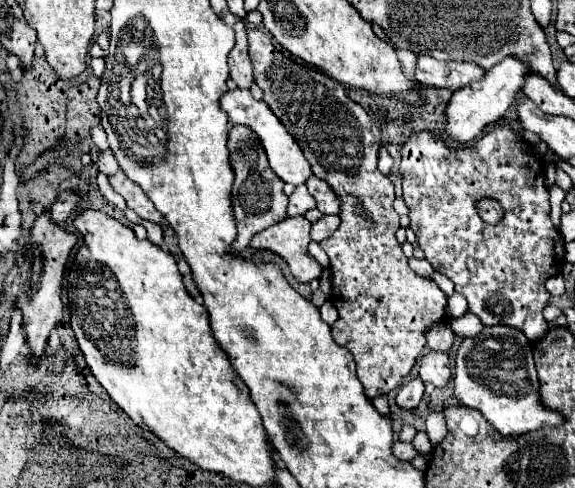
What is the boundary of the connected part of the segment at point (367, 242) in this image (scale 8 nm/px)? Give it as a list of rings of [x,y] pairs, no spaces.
[[[249,29],[249,57],[255,67],[255,83],[265,91],[265,103],[283,123],[283,127],[293,135],[301,147],[305,159],[311,163],[313,175],[327,181],[341,201],[339,227],[337,231],[321,241],[319,245],[329,255],[331,269],[331,303],[339,311],[339,319],[331,325],[331,333],[337,345],[349,349],[357,363],[357,377],[363,383],[365,395],[375,399],[379,395],[389,395],[401,381],[411,373],[417,357],[423,353],[427,339],[425,333],[435,323],[447,321],[447,295],[435,285],[433,279],[419,277],[407,265],[407,257],[401,251],[395,231],[399,229],[399,215],[393,211],[393,183],[379,173],[377,155],[381,147],[381,133],[377,123],[363,111],[361,105],[351,101],[341,83],[333,81],[325,73],[297,65],[275,49],[267,33],[261,29]]]

